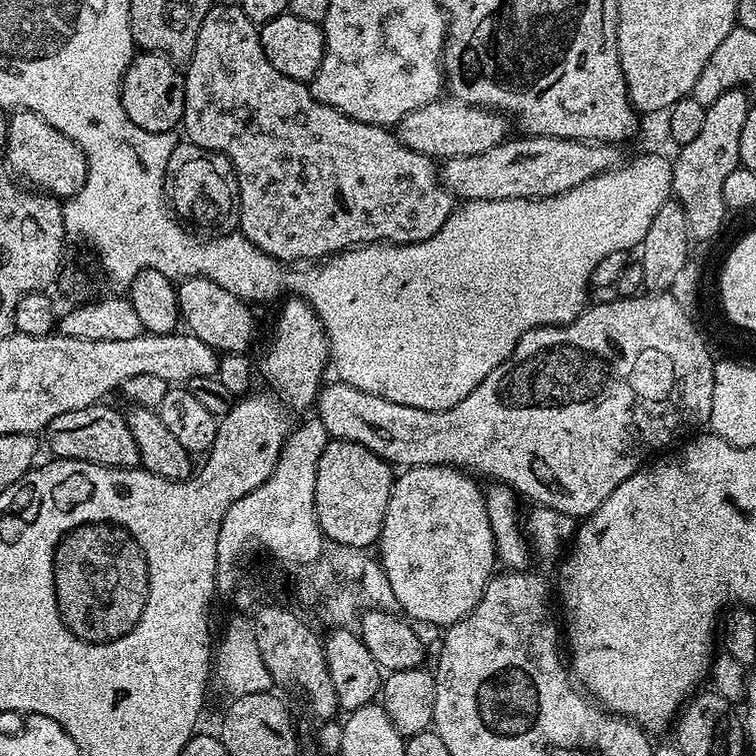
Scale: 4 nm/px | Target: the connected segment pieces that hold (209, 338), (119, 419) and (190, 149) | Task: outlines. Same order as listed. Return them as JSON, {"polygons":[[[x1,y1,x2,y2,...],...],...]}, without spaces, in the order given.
{"polygons":[[[190,276,179,281,176,289,176,305,180,308,183,327,206,346,220,354,244,354,256,336,256,320,245,301,239,300,230,290,222,290,218,282,205,276]],[[108,402,91,404,82,410,70,410,70,414,58,414,58,418,54,418,44,429,43,439,48,443,51,455,58,460,81,460,107,468,141,467,138,442,134,442,134,434,130,434,125,413,111,408]],[[187,142,173,143,164,175,164,194,175,215,189,225,201,224,204,228,212,228,215,224,226,223,227,220,232,226,240,223,240,195,236,171,220,152,211,152]]]}

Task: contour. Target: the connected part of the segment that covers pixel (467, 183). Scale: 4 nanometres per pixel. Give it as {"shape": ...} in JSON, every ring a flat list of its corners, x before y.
{"shape":[[527,134,521,137,521,140,505,139,503,144,494,146,489,152,443,161,439,173,444,187,452,193,453,197,460,199,461,196,461,201,464,202,469,200,545,200,562,194,566,190,574,190,574,186,610,171,622,160,621,149,614,144,589,144,582,140,563,140,553,136]]}

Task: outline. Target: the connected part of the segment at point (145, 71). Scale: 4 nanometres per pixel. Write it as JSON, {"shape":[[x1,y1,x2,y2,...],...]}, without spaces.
{"shape":[[141,51,133,59,120,83,120,97,122,110,126,110,134,126,142,126,142,130,151,132,172,132,181,127,184,118,184,78,179,71,176,73,176,68,177,65,162,52]]}

